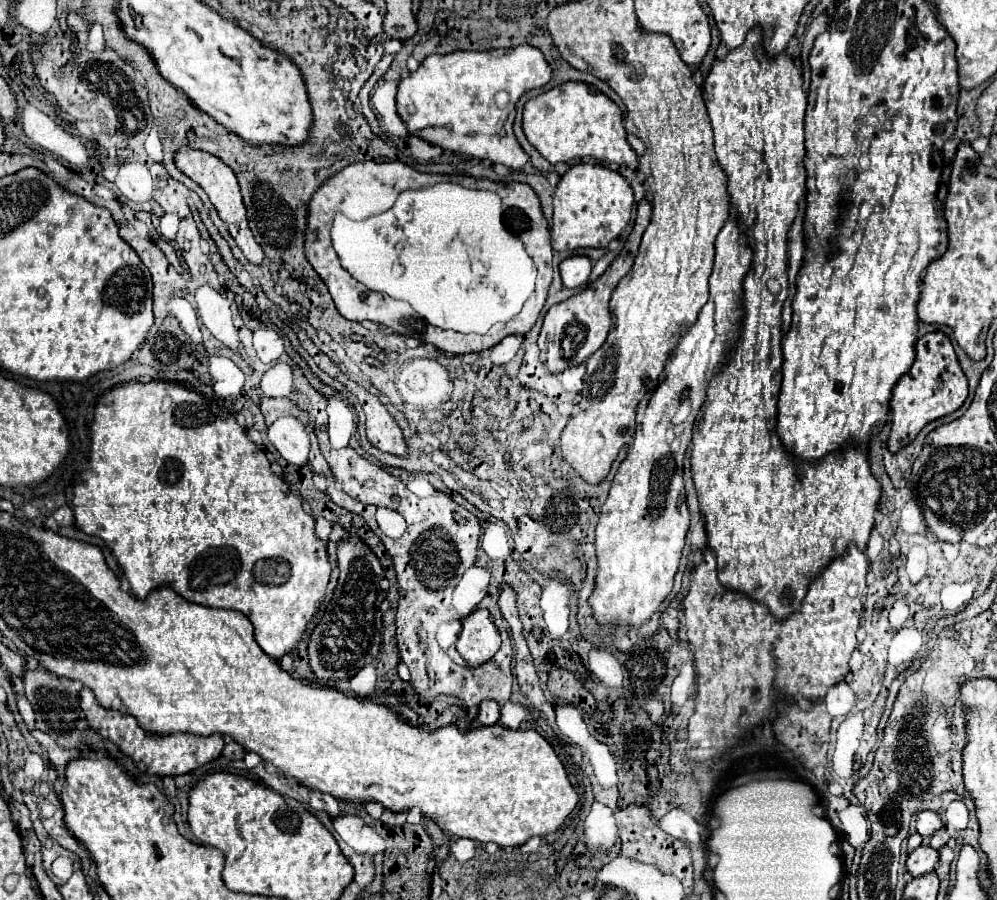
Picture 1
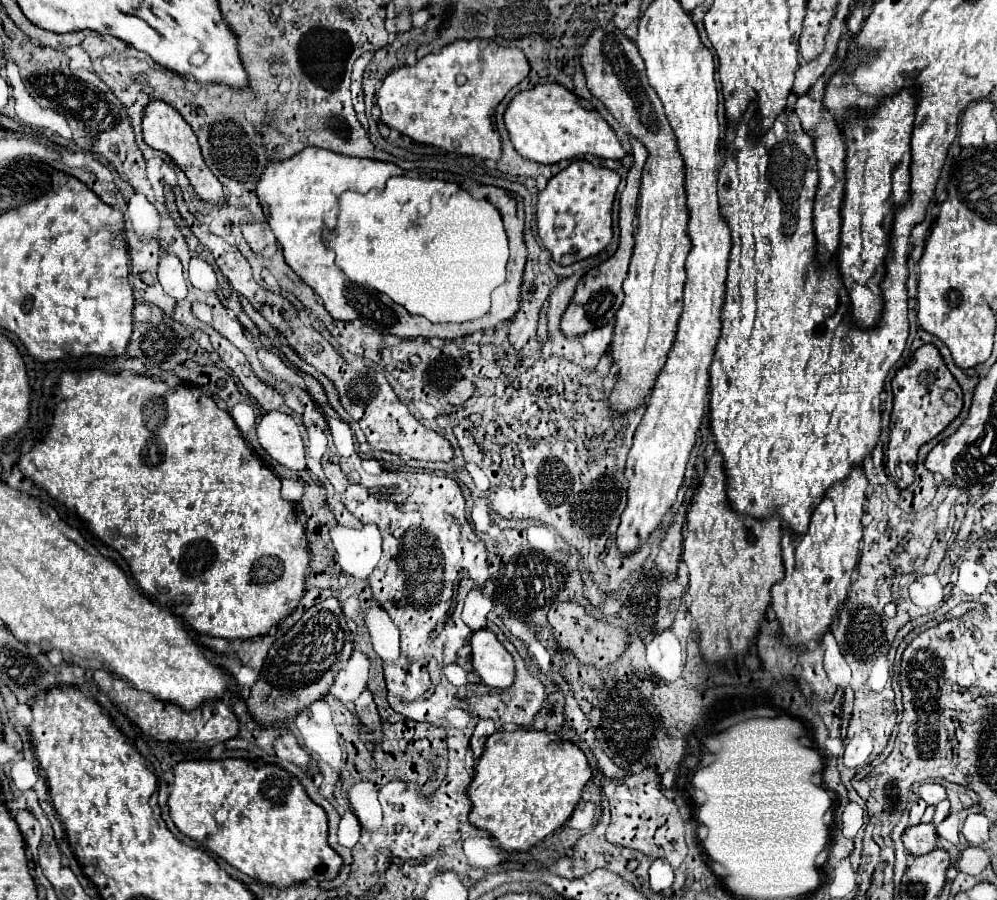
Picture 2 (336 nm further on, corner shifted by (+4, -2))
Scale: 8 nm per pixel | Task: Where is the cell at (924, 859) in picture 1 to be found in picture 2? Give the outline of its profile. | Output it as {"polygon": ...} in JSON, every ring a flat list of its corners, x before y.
{"polygon":[[919,823,915,827,909,827,903,833,903,845,907,847,907,851,915,857,927,855,933,847,937,847,937,833,935,833,935,825,933,823]]}

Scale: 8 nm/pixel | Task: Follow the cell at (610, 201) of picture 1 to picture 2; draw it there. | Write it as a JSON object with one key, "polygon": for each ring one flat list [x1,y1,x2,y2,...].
{"polygon":[[573,161,567,169,549,179,537,199,539,239,551,251,557,265,571,265,601,253,613,239,613,199,619,187,619,175,607,167,595,167,587,161]]}

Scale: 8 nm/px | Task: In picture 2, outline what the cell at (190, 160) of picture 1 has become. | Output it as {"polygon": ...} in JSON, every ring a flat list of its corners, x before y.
{"polygon":[[151,101,145,107,145,115,143,115,143,139,145,139,145,143,149,147,165,151,183,169,183,173,189,177,195,193,203,201,207,201,207,203,211,203,215,207,223,207,225,205,223,185,217,181,217,177,211,173,211,169,203,161,203,155,201,155,201,149,199,149,199,143,197,143,197,137,195,137,193,129,181,117,181,113,177,109,173,109,171,105,167,105,163,101]]}

